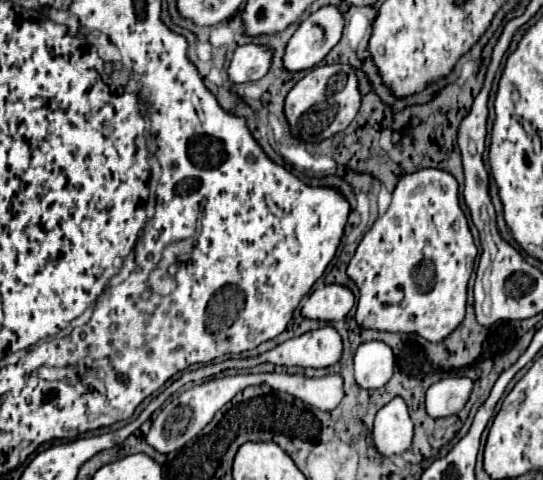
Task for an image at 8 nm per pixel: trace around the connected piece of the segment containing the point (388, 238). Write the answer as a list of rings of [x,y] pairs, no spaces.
[[[424,168],[406,174],[396,184],[390,208],[378,216],[352,256],[346,274],[360,288],[356,304],[356,324],[360,328],[418,334],[428,342],[442,342],[464,320],[466,288],[474,270],[478,250],[460,208],[458,182],[452,174],[436,168]]]

